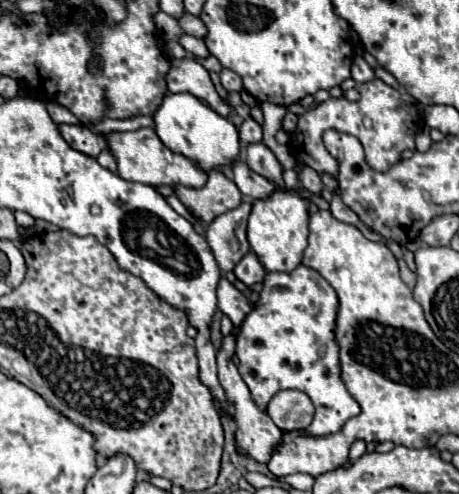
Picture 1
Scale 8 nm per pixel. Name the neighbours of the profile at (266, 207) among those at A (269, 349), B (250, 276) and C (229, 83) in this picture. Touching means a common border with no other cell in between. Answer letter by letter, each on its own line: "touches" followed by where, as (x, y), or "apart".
A: touches (284, 271)
B: touches (259, 261)
C: apart

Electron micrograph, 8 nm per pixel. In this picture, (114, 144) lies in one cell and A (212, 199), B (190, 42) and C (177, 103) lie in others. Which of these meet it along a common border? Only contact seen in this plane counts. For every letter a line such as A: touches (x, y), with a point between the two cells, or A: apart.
A: touches (192, 186)
B: apart
C: touches (178, 153)

